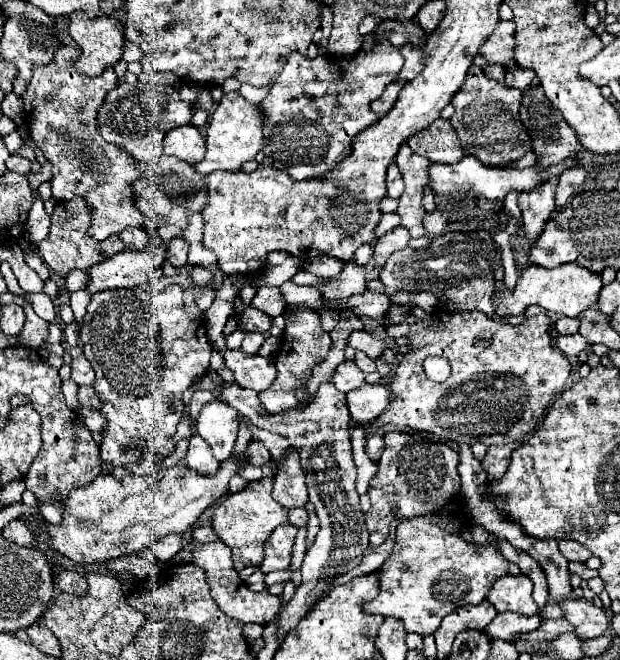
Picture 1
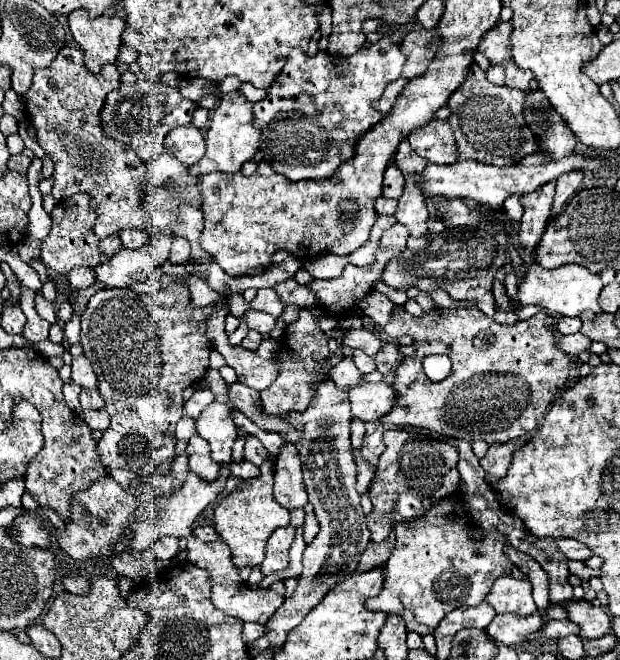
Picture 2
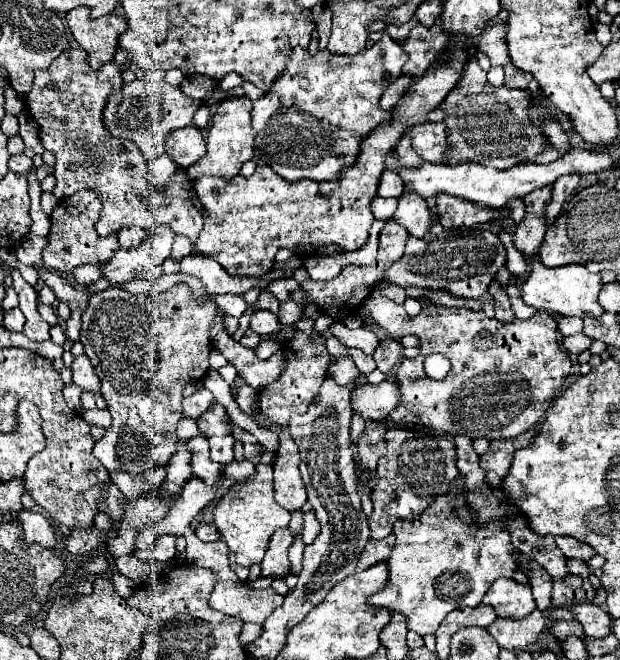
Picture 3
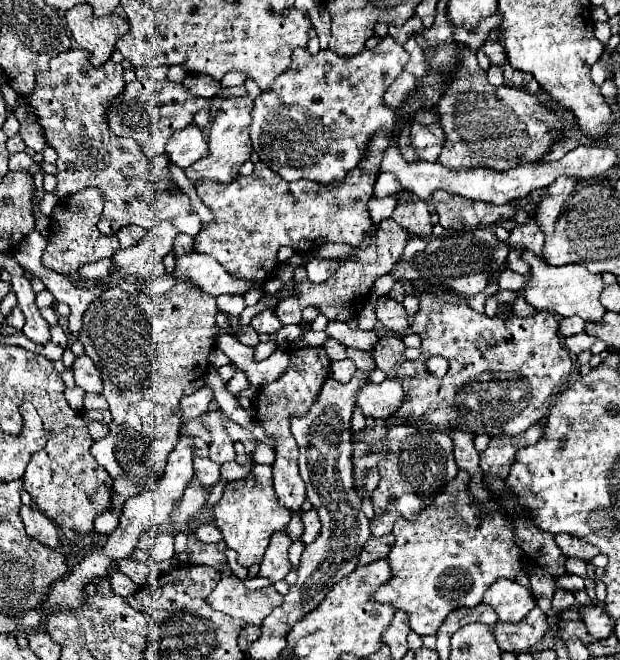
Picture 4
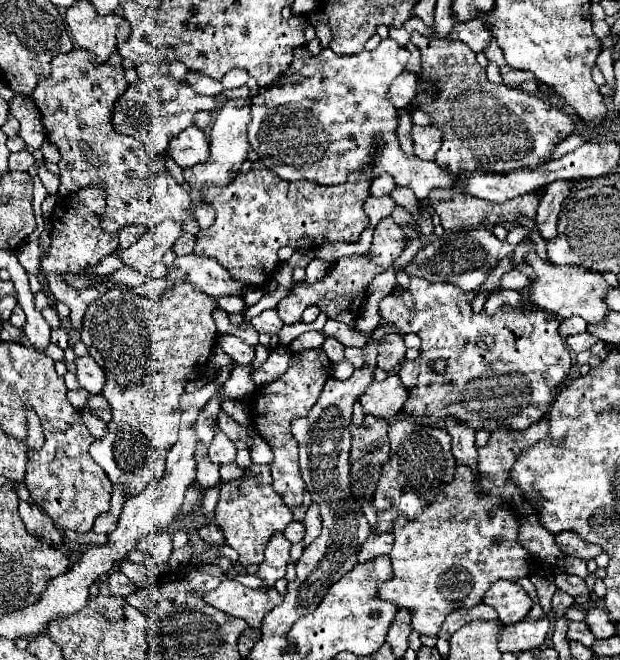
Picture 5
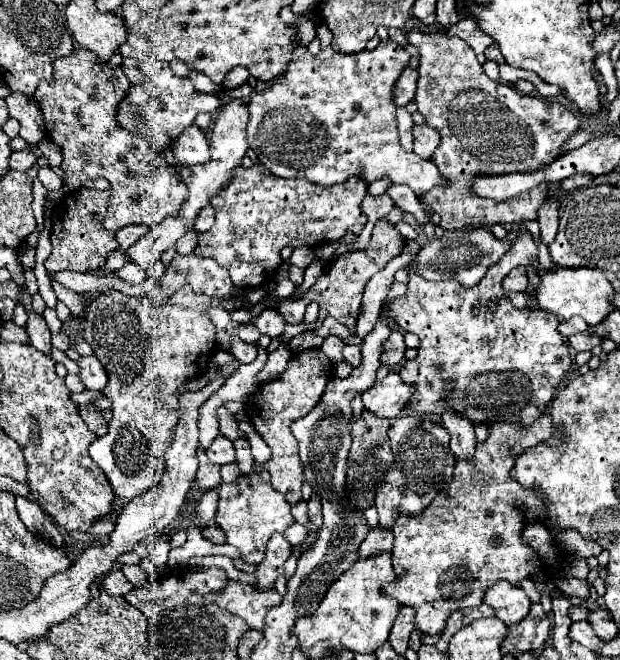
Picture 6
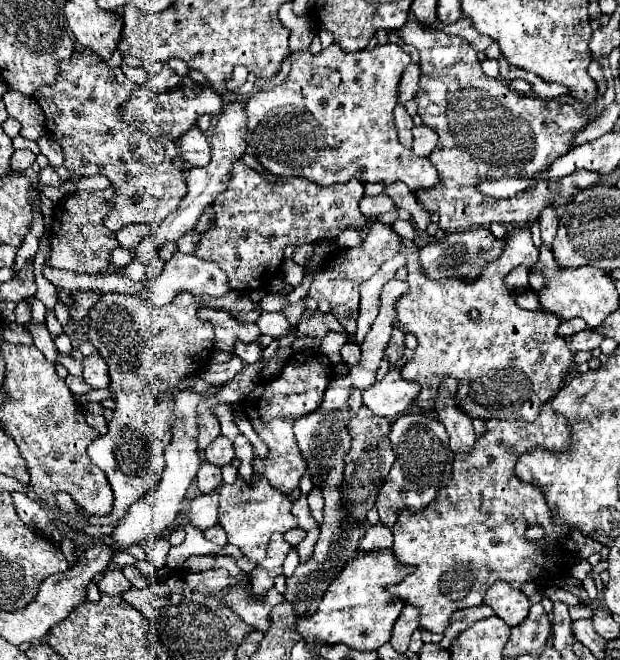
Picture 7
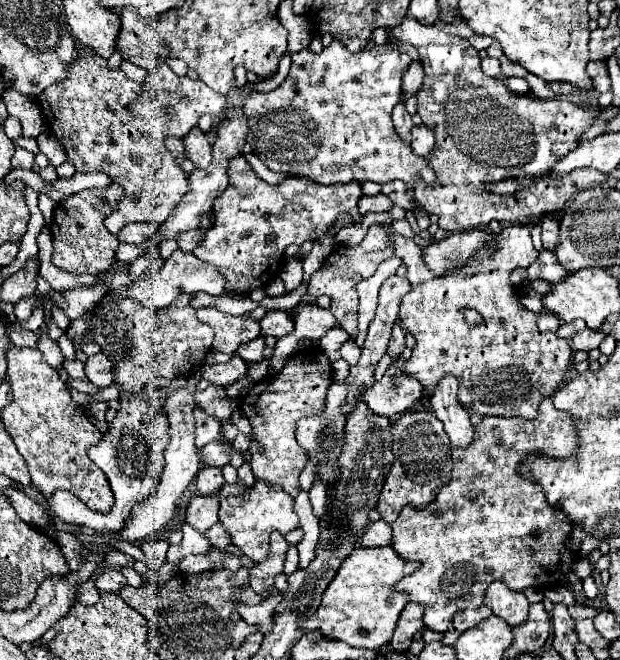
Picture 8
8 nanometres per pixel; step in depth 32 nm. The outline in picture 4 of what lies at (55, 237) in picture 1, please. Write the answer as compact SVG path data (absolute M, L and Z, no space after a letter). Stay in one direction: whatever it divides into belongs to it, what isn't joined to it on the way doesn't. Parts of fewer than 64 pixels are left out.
M84 188L72 196L66 196L64 200L58 200L52 216L50 216L50 234L48 234L48 246L43 252L42 264L46 269L60 274L76 274L78 268L84 264L98 262L106 256L112 256L118 250L118 238L100 234L98 220L102 216L104 200L102 192L98 188Z

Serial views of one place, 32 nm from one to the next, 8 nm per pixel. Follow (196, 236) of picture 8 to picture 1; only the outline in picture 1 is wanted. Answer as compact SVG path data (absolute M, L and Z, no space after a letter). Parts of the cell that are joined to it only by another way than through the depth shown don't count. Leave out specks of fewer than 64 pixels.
M174 238L170 244L166 260L174 266L184 266L188 260L188 242L184 238Z

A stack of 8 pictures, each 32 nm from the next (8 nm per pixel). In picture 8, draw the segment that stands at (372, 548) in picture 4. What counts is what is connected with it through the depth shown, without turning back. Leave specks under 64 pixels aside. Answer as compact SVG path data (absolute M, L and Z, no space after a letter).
M384 520L370 522L364 536L360 538L360 546L372 548L372 546L388 546L392 544L392 534L390 534L390 524Z

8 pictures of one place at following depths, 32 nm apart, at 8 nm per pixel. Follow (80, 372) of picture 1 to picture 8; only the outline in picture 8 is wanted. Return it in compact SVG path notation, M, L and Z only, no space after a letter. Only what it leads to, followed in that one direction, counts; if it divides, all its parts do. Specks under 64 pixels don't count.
M100 352L100 354L94 354L86 360L86 376L92 384L100 386L100 388L106 388L114 382L114 370L112 370L112 360Z

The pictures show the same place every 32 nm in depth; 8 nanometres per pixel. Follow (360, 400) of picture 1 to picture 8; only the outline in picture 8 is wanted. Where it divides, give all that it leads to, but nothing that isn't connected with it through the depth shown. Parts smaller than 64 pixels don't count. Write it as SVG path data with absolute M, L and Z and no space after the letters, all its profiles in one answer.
M392 364L382 380L364 390L364 402L372 412L394 418L418 406L422 400L422 390L422 384L414 376L400 372L400 368Z

